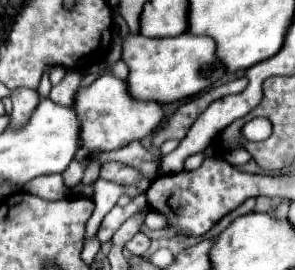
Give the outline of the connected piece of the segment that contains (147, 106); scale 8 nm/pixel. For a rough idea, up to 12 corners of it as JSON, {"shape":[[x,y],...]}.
{"shape":[[106,72],[76,94],[82,146],[118,150],[164,122],[160,102],[136,100],[112,74]]}

